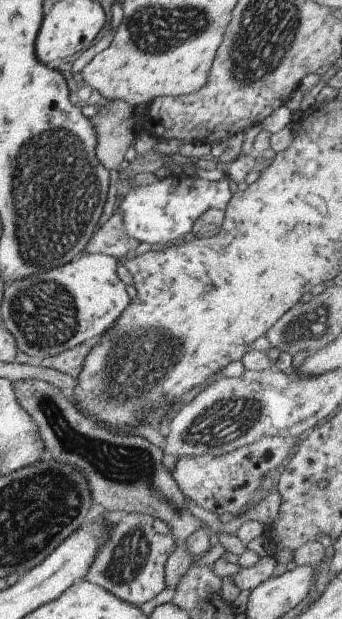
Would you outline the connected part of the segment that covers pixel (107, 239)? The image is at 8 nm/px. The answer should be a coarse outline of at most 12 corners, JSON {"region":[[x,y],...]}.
{"region":[[117,210],[85,247],[115,259],[135,250]]}

